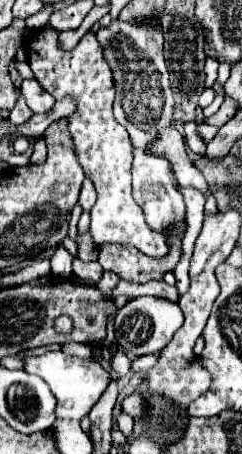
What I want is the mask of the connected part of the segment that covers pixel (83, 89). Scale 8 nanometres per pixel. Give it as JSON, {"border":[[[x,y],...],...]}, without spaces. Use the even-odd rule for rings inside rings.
{"border":[[[42,28],[30,34],[28,56],[34,78],[42,84],[42,88],[48,94],[52,94],[56,100],[62,96],[74,96],[78,102],[76,112],[70,116],[68,128],[74,138],[78,160],[84,168],[84,174],[94,182],[98,192],[98,200],[92,206],[90,222],[90,234],[96,246],[104,242],[132,244],[146,256],[164,256],[166,238],[162,238],[162,234],[146,226],[144,214],[130,194],[132,142],[126,134],[126,128],[114,120],[114,82],[96,36],[88,32],[72,52],[66,52],[58,48],[58,32]]]}

